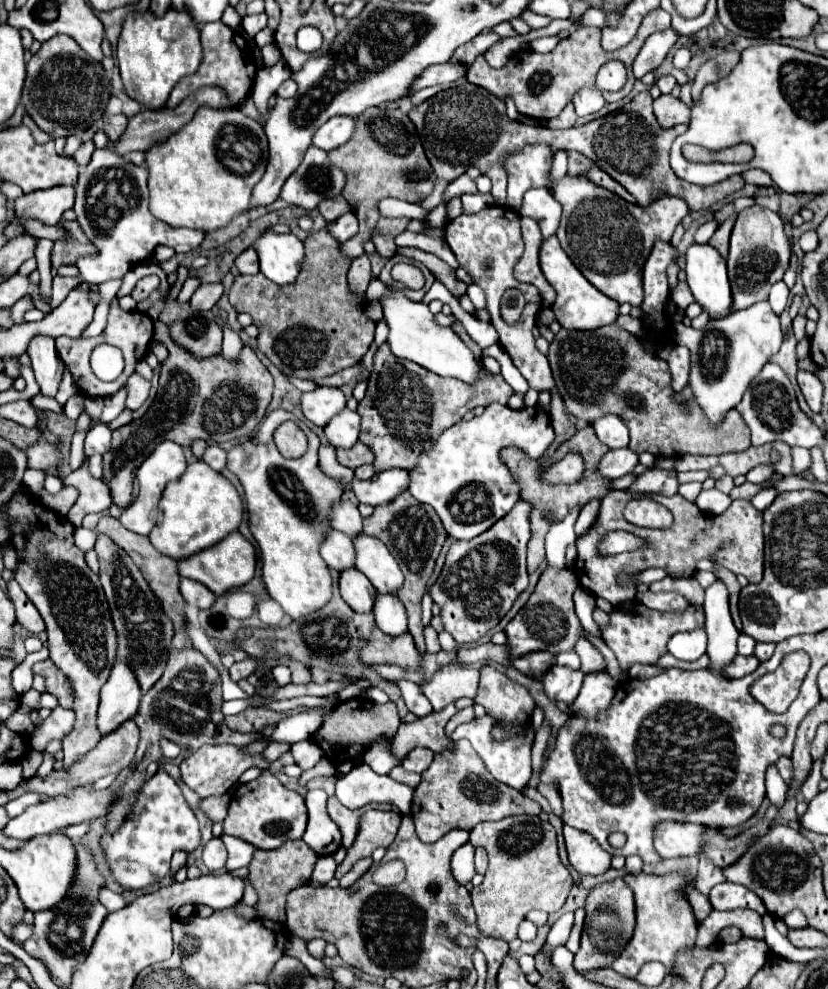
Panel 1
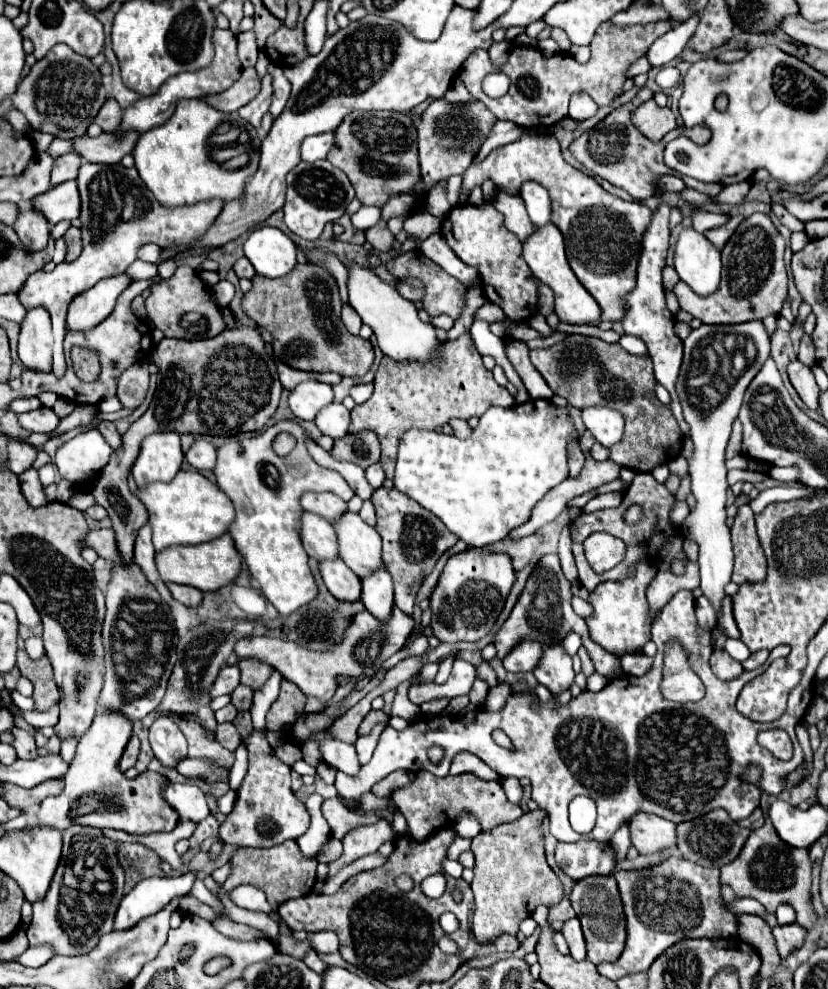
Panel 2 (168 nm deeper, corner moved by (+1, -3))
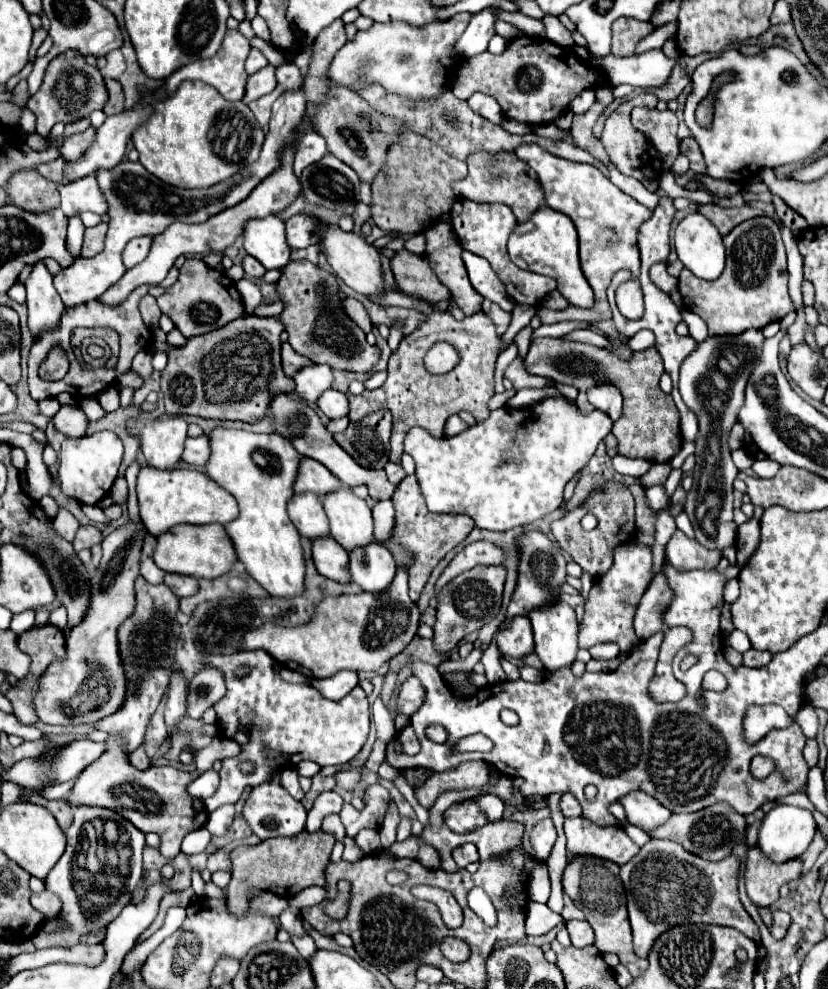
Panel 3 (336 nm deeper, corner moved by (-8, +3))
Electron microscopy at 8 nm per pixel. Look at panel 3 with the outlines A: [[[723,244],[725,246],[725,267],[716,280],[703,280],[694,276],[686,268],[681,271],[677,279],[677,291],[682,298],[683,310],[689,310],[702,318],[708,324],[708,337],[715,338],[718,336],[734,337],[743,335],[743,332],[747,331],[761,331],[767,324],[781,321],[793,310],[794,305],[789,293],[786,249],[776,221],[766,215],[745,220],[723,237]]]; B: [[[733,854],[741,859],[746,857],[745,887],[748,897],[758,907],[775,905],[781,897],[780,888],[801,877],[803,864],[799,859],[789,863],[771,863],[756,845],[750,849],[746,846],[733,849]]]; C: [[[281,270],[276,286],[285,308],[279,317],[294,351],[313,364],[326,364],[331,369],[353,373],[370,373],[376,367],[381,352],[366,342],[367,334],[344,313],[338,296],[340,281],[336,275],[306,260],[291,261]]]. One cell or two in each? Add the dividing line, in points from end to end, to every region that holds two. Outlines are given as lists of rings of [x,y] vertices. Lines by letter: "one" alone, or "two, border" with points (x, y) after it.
A: one
B: one
C: one

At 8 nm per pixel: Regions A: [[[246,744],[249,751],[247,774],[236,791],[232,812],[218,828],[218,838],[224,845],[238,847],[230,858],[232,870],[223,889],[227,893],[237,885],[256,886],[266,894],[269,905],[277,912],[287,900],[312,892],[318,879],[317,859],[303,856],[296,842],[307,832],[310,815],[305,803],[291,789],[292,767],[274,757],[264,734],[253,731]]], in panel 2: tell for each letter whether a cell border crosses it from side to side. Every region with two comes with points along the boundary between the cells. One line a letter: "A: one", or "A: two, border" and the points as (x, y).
A: two, border (296, 840), (286, 839), (272, 847), (242, 846), (238, 848)

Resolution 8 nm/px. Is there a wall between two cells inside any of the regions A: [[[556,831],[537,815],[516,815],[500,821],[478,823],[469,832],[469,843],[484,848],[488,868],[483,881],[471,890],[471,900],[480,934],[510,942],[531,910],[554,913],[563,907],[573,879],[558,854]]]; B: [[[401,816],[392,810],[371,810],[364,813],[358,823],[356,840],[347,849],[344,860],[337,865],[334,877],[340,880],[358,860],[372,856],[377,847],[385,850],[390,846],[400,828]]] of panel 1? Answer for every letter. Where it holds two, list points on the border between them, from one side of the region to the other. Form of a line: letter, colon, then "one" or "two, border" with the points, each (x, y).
A: one
B: one

